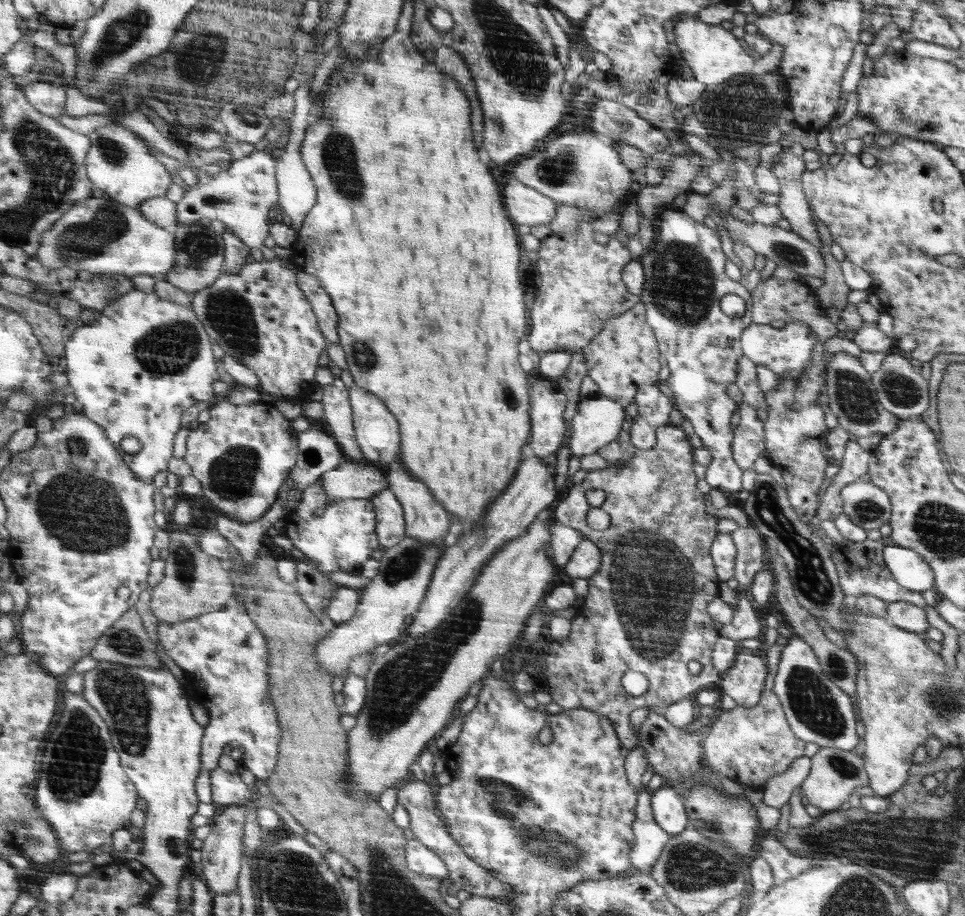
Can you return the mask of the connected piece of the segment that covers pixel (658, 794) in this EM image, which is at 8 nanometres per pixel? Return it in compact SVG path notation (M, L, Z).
M660 782L653 786L652 806L658 826L671 836L684 832L689 826L684 802L672 787Z

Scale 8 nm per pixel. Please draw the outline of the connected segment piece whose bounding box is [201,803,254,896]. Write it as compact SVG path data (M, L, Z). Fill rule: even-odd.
M252 803L244 805L230 805L224 808L219 815L214 816L215 825L209 836L204 840L201 849L203 873L207 878L214 895L232 894L238 890L238 874L240 874L240 834L244 834L244 812L248 813L252 809Z

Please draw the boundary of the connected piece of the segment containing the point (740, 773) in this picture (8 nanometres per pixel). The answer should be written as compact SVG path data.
M763 690L756 706L724 709L705 729L703 748L705 761L712 772L739 784L766 787L766 781L786 770L792 761L804 756L806 742L793 734L785 717L781 699L772 690Z

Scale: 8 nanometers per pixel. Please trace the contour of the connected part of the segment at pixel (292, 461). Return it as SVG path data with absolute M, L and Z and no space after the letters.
M269 399L245 405L223 400L209 412L211 419L189 433L185 460L193 467L194 475L202 480L204 495L218 510L238 521L255 522L278 501L285 479L297 465L296 444L300 437L294 432L290 420L274 408Z

